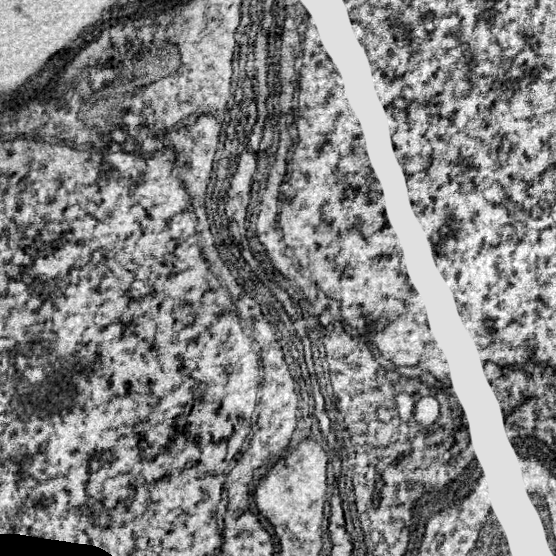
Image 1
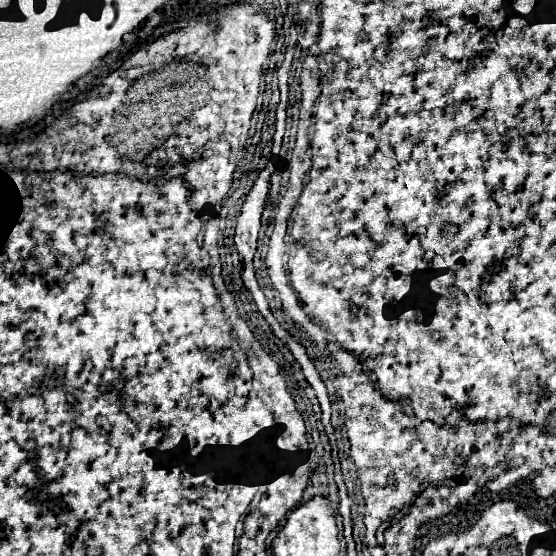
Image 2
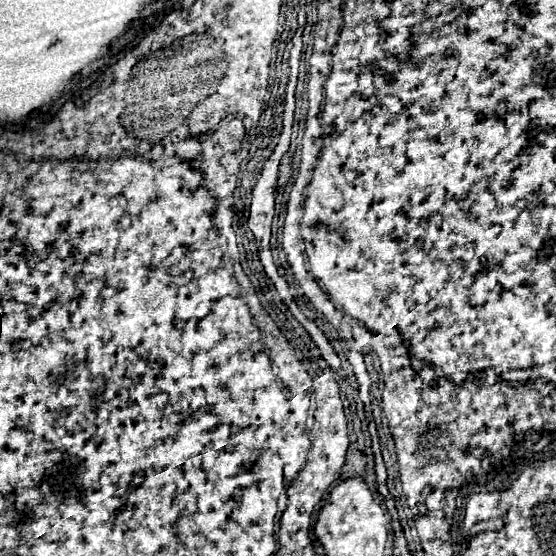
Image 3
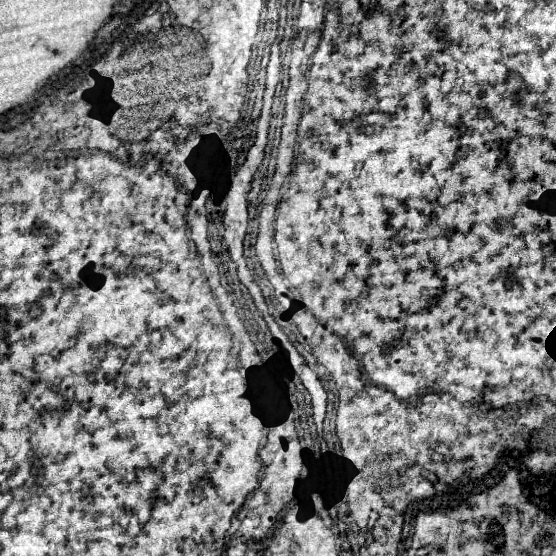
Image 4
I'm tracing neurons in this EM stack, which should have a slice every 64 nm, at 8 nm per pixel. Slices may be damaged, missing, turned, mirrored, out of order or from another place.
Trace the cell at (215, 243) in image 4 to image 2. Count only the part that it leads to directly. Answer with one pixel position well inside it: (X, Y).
(249, 224)

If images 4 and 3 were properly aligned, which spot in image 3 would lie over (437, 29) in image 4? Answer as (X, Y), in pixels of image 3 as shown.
(454, 16)

